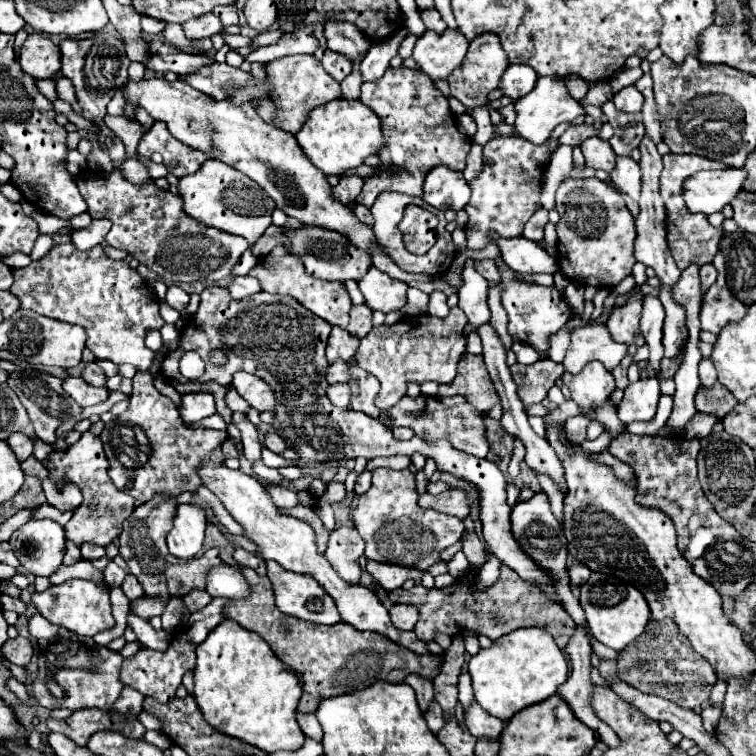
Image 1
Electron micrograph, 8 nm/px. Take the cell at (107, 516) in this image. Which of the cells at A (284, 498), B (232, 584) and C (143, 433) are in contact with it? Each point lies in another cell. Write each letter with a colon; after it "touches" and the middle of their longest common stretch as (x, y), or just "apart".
A: apart
B: apart
C: touches (108, 474)

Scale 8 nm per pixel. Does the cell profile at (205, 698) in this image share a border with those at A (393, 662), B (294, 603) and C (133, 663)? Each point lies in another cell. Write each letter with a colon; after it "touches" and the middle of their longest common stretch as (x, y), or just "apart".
A: touches (274, 655)
B: apart
C: touches (195, 658)

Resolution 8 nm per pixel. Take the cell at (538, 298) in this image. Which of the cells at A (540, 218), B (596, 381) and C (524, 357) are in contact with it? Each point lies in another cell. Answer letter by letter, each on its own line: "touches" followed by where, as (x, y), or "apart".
A: apart
B: apart
C: touches (529, 345)

